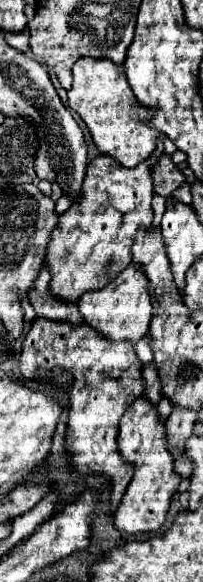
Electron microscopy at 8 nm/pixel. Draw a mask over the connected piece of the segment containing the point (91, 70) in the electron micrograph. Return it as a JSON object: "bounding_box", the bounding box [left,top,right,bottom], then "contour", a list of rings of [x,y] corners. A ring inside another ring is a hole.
{"bounding_box":[67,56,157,168],"contour":[[[83,56],[73,66],[73,86],[67,92],[69,106],[87,124],[93,142],[101,154],[109,154],[123,166],[133,168],[147,160],[155,148],[157,130],[149,126],[155,110],[137,104],[133,90],[127,84],[123,64],[115,64],[107,58]]]}

